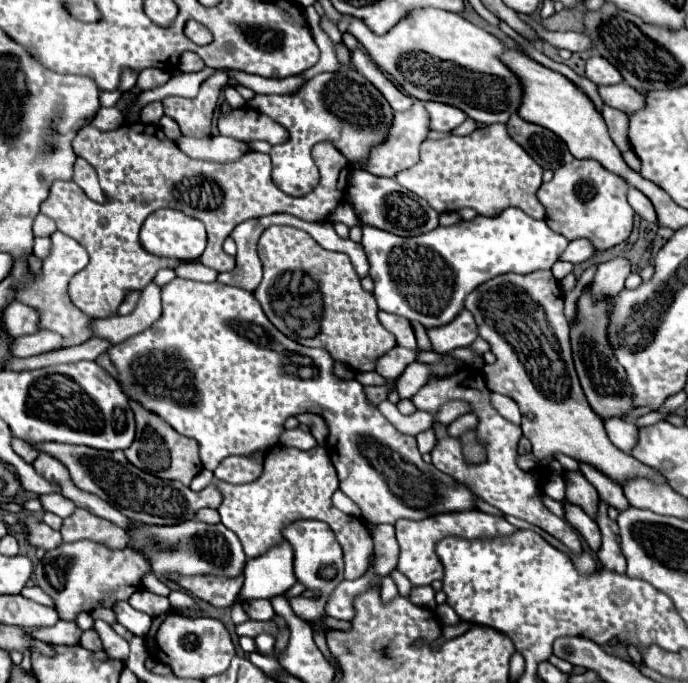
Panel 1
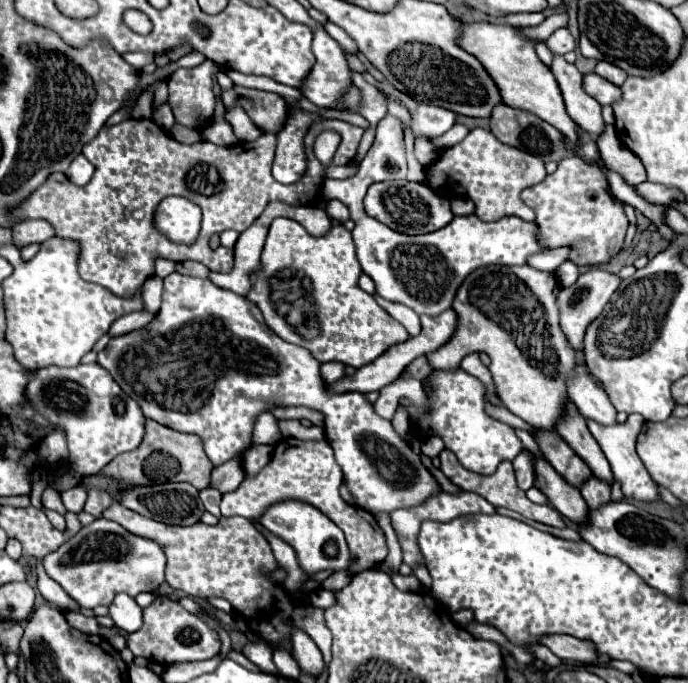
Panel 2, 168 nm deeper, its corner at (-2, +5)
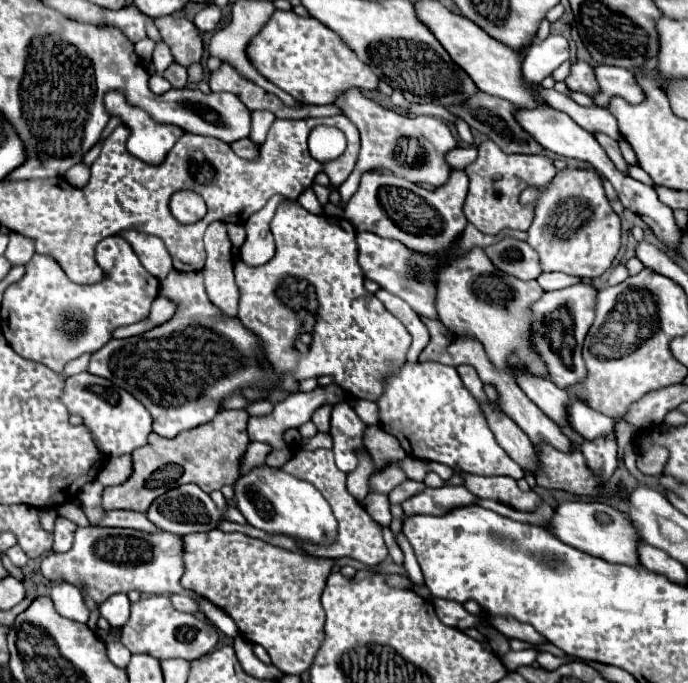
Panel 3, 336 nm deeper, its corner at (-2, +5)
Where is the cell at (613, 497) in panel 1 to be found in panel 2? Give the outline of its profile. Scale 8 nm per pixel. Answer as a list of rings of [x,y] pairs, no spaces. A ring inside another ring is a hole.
[[[573,403],[567,405],[565,417],[557,425],[557,433],[589,465],[589,469],[593,471],[593,475],[597,475],[597,479],[609,479],[609,483],[615,481],[609,461],[605,459],[605,455],[601,455],[601,447],[597,447],[597,441],[593,439],[593,435],[589,435],[587,419],[579,415]]]

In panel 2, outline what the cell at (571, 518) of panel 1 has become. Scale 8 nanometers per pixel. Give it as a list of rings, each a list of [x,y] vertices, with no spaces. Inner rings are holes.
[[[535,459],[535,487],[543,491],[549,503],[569,521],[581,523],[581,519],[585,519],[589,507],[585,499],[581,499],[579,489],[565,483],[565,479],[543,459]]]

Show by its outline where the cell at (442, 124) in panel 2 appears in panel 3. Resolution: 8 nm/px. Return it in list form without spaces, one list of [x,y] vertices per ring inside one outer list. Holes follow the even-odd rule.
[[[351,89],[351,91],[343,93],[341,99],[335,101],[335,105],[341,107],[343,113],[357,125],[361,139],[363,139],[355,171],[339,187],[339,195],[341,195],[339,207],[345,207],[345,203],[351,199],[351,195],[357,191],[361,173],[371,171],[371,169],[389,169],[391,173],[401,175],[401,177],[409,179],[411,183],[419,183],[419,185],[425,183],[429,187],[441,187],[447,183],[447,179],[451,175],[451,167],[447,165],[445,155],[457,147],[457,141],[451,135],[445,121],[441,121],[437,117],[425,117],[425,115],[419,115],[419,117],[399,115],[391,109],[381,107],[379,103],[375,103],[371,99],[365,99],[359,89]],[[409,139],[417,139],[417,143],[425,149],[425,159],[417,161],[411,167],[409,167]]]

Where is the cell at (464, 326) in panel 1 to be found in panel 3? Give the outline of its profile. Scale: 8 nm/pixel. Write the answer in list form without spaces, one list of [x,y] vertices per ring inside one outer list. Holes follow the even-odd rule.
[[[335,383],[323,389],[317,387],[311,393],[289,395],[287,399],[279,401],[269,415],[249,417],[249,423],[247,423],[249,439],[269,443],[273,449],[283,449],[287,447],[283,441],[283,433],[287,429],[301,427],[311,419],[315,409],[319,409],[325,403],[333,405],[341,399],[345,399],[345,393]]]

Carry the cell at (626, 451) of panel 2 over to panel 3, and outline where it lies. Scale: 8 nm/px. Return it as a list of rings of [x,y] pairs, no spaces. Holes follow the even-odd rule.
[[[571,399],[567,403],[567,413],[569,413],[569,425],[579,431],[587,441],[605,435],[613,429],[613,419],[607,415],[601,415],[599,411],[593,411],[589,405]]]

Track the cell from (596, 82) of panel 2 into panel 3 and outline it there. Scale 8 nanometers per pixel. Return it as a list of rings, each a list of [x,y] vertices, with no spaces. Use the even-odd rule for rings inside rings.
[[[573,61],[571,63],[571,71],[569,71],[565,83],[571,91],[579,91],[579,93],[585,93],[585,95],[597,93],[597,81],[595,81],[593,67],[585,61]]]

